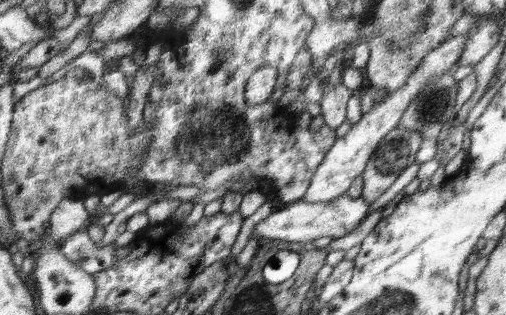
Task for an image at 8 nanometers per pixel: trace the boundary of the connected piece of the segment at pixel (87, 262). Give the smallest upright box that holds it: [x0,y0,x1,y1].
[59,227,136,274]

